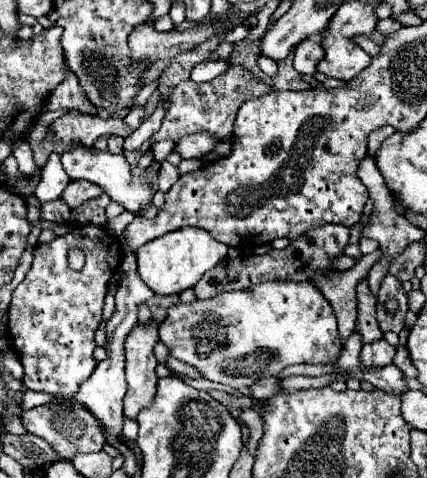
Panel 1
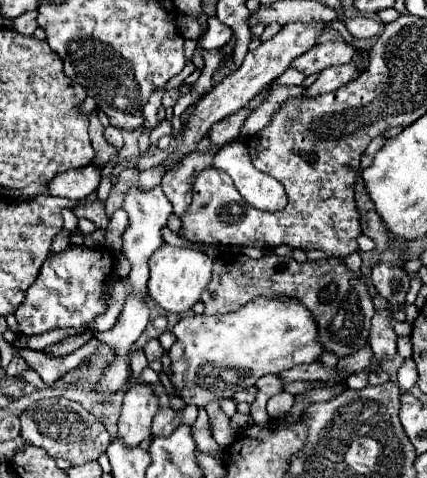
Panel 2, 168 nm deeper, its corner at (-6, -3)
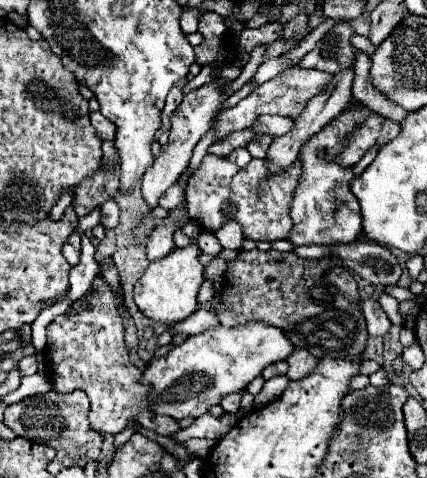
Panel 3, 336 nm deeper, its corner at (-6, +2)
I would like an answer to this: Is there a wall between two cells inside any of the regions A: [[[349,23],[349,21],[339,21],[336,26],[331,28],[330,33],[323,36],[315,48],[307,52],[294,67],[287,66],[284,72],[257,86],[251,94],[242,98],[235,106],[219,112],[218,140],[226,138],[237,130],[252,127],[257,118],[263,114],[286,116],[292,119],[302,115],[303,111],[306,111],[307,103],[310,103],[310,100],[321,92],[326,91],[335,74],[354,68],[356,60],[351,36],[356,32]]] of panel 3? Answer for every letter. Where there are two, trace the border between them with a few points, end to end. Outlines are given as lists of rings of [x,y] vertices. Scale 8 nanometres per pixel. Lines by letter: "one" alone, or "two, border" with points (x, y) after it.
A: two, border (295, 65), (318, 68), (333, 75)

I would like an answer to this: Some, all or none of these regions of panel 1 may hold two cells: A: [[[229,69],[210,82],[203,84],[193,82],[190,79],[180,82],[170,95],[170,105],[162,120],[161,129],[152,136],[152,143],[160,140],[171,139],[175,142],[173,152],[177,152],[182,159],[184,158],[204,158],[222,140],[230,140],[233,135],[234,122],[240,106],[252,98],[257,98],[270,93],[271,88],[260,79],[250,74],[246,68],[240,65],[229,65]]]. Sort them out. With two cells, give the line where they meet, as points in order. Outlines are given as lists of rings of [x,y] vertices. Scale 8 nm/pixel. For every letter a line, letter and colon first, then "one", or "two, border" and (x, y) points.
A: two, border (221, 140), (207, 131), (197, 131), (184, 135), (175, 142)

